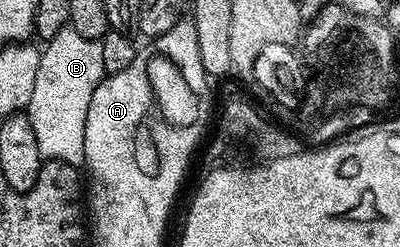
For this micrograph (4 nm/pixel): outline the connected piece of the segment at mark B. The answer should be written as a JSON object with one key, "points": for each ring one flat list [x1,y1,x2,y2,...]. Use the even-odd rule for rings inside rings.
{"points":[[69,26,46,41,37,66,37,82,33,82,33,98,29,98,29,106,25,110,25,115,31,119,33,134,37,134,37,150,43,155,44,161,60,160,76,166,84,163,85,118,89,114,93,90,97,90,104,75,100,41,81,38,81,34,77,34]]}

